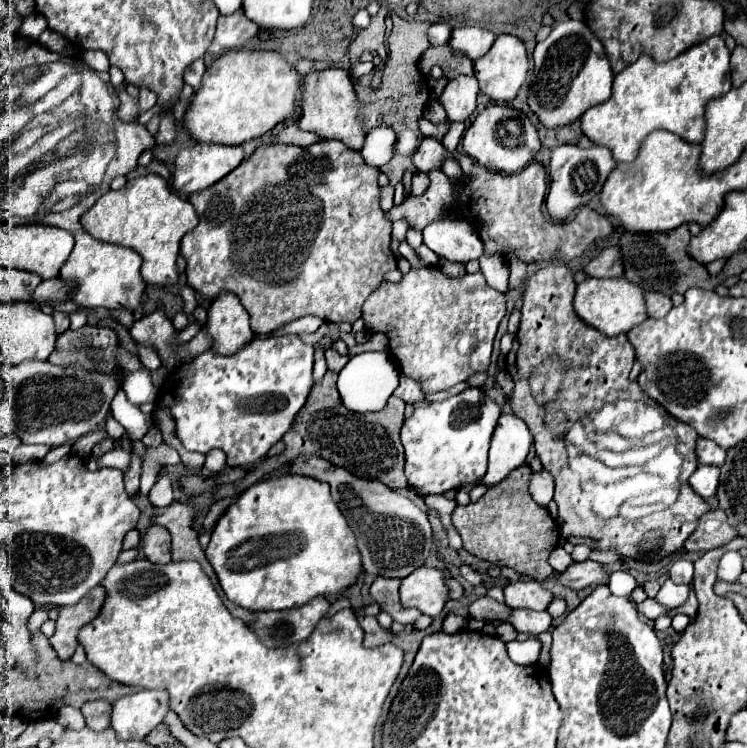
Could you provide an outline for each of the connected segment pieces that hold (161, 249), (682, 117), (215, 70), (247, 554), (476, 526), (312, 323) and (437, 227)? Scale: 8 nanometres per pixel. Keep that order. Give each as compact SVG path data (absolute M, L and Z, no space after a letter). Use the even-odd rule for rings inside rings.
M158 174L128 180L122 190L106 192L86 214L82 214L82 226L88 234L102 242L128 246L142 256L142 280L152 286L172 286L178 282L176 256L180 252L180 240L186 232L194 230L196 224L196 208L180 198Z
M710 36L668 62L656 62L644 54L614 76L608 102L582 114L582 132L594 144L610 148L616 162L632 162L640 142L652 130L668 130L686 142L700 144L704 138L706 102L724 96L730 88L730 50L722 36Z
M228 52L206 70L200 90L192 96L184 124L198 142L240 146L264 136L276 124L290 120L294 116L298 90L300 74L280 52Z
M298 474L268 478L242 492L214 526L206 556L228 600L252 612L298 608L318 594L338 594L352 586L362 572L356 540L346 518L332 500L328 484Z
M522 464L512 470L512 474L486 490L486 494L478 502L470 502L468 506L456 506L452 514L452 524L464 542L464 550L488 562L502 562L508 568L514 568L520 574L532 576L542 582L552 576L554 570L548 564L550 552L556 548L560 540L560 526L550 518L546 508L540 508L530 492L530 466Z
M304 316L304 318L298 318L298 320L294 320L294 322L290 322L290 324L282 326L280 330L275 330L269 335L277 337L283 335L288 336L288 334L296 334L296 336L312 334L312 332L316 332L322 324L324 324L324 320L322 320L322 318L316 318L316 316Z
M452 212L438 216L424 230L424 244L450 262L468 262L484 254L484 244L474 224Z

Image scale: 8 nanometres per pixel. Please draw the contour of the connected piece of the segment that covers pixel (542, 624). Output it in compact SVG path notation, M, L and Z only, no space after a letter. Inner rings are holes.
M512 610L510 624L516 628L516 632L542 634L550 630L552 616L548 612L536 612L536 610Z

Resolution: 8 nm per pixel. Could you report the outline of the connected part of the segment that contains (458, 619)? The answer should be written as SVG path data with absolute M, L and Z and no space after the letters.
M450 614L450 616L446 616L442 630L444 630L446 634L456 634L456 632L462 632L462 630L466 630L466 628L468 628L468 618Z

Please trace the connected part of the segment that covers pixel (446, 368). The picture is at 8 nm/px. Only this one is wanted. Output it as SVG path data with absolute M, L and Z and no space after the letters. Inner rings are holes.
M436 266L410 270L398 284L382 282L362 308L366 328L372 332L384 332L388 336L388 350L396 360L400 372L414 378L426 394L448 390L454 384L464 382L470 374L488 370L494 336L504 314L504 294L490 288L480 272L464 274L462 278L448 278Z

